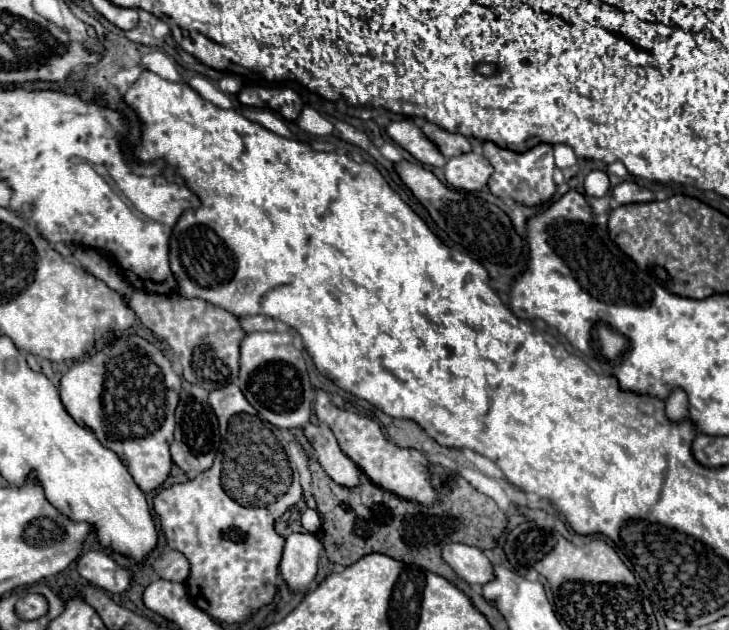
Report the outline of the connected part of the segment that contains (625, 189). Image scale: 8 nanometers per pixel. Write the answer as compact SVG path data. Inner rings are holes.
M621 182L619 186L615 186L611 190L613 198L619 202L619 204L633 204L633 202L653 202L655 200L655 194L647 188L641 188L637 186L635 182Z

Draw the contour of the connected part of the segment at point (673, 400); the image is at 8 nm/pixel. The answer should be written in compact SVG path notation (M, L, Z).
M673 390L665 404L667 404L667 418L671 422L683 422L687 418L687 396L683 390Z

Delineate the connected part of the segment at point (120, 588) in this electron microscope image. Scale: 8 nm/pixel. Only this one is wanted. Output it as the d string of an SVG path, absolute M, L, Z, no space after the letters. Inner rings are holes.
M103 550L87 552L79 558L77 566L79 574L89 580L91 584L107 590L107 592L125 592L131 588L131 572L125 566L119 566L111 554Z

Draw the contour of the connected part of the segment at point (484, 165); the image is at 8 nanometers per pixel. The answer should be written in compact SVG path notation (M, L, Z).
M475 152L449 158L443 170L445 170L445 180L453 188L465 190L465 192L475 192L485 188L489 176L493 174L487 158Z

